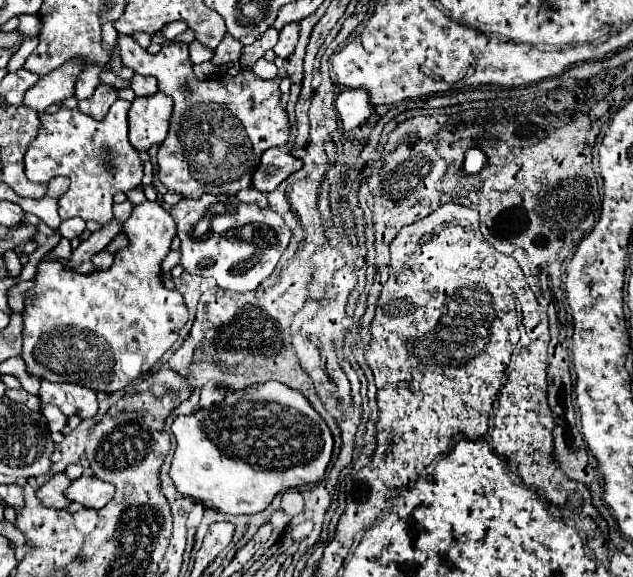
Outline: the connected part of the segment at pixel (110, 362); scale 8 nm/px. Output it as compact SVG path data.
M144 201L134 207L128 221L124 221L124 233L130 245L114 255L110 269L78 275L64 269L56 261L40 261L34 275L34 287L28 291L30 299L24 301L24 347L22 359L26 371L40 381L84 385L96 393L116 393L134 379L146 375L154 363L174 345L180 329L188 321L188 309L180 291L170 291L162 285L160 265L170 251L170 241L176 235L172 215L158 203Z

